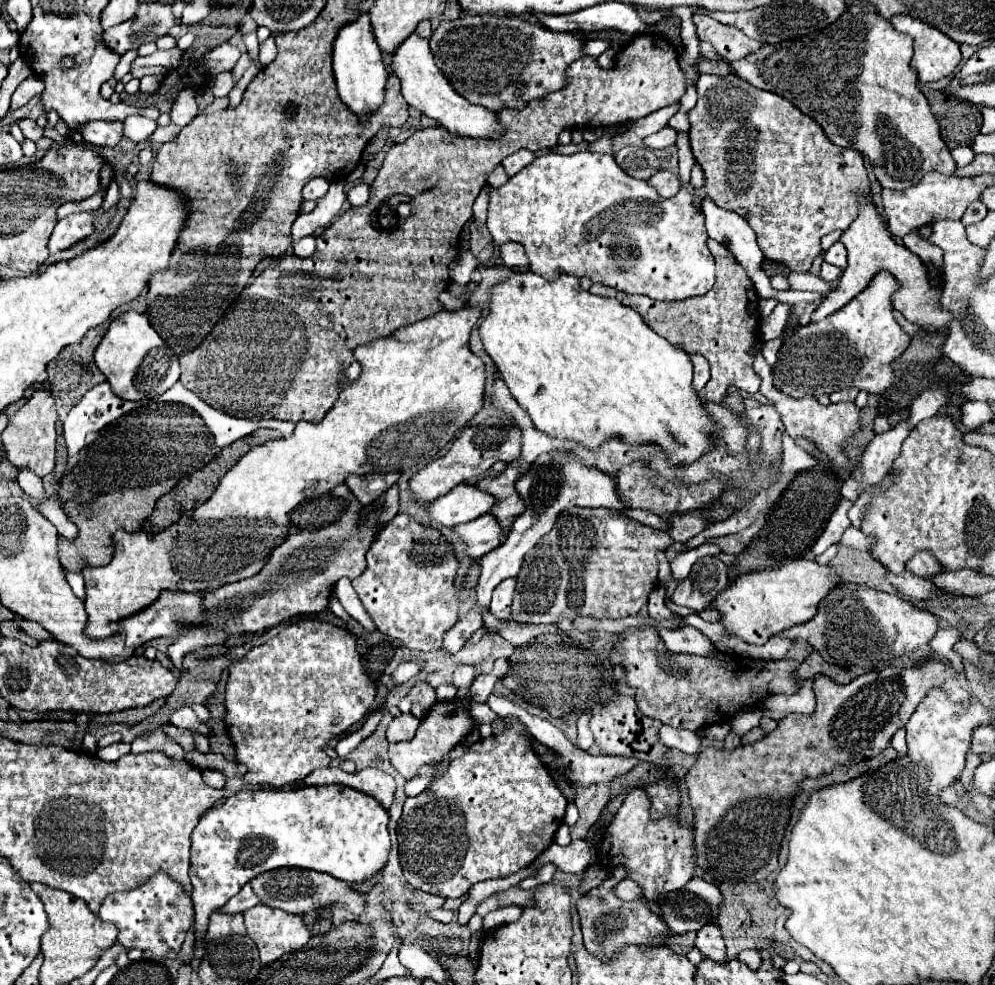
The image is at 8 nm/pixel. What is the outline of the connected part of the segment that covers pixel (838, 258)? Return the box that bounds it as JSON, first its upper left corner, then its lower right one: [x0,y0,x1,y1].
[824,241,846,269]

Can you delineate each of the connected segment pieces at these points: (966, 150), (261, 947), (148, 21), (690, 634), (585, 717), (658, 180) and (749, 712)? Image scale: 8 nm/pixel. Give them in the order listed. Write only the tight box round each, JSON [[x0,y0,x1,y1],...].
[[952,147,976,167],[244,905,310,965],[102,3,180,55],[658,627,716,655],[574,713,594,751],[648,169,680,197],[730,709,762,737]]

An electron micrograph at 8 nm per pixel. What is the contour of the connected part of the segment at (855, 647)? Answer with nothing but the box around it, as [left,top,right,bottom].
[780,583,940,679]

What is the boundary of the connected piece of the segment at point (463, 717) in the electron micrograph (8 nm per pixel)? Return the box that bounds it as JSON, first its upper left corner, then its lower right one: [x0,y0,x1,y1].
[388,701,474,779]

